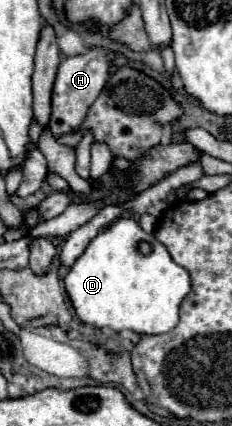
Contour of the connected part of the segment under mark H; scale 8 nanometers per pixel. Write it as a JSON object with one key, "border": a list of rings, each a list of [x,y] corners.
{"border":[[[92,49],[84,55],[66,57],[56,73],[54,93],[52,93],[52,117],[50,117],[50,131],[58,139],[66,133],[74,133],[82,127],[84,117],[94,103],[94,99],[100,95],[108,81],[108,67],[110,67],[112,55],[108,55],[104,49]]]}

